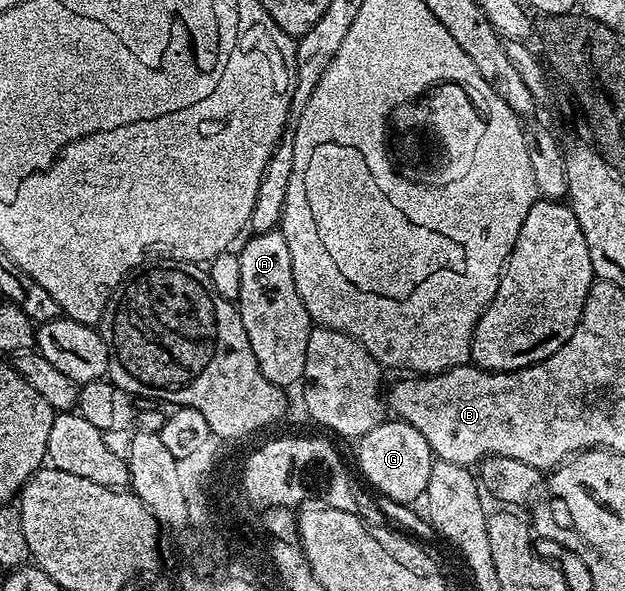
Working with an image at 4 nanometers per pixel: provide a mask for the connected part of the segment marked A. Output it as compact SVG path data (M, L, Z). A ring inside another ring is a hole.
M273 231L257 233L249 238L238 249L242 267L242 287L238 298L242 327L246 327L250 351L254 351L254 359L258 359L262 375L266 375L270 383L289 387L303 378L306 345L310 343L314 322L294 287L290 247L286 247L284 234Z

